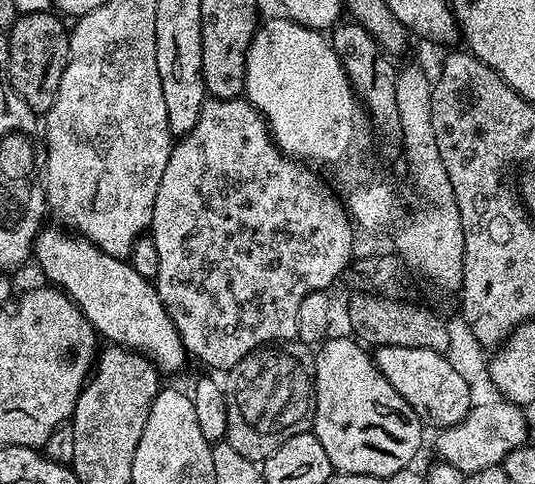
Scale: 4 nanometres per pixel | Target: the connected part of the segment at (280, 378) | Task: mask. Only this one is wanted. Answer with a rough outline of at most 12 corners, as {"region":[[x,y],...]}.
{"region":[[299,339],[227,370],[226,444],[262,463],[316,419]]}

